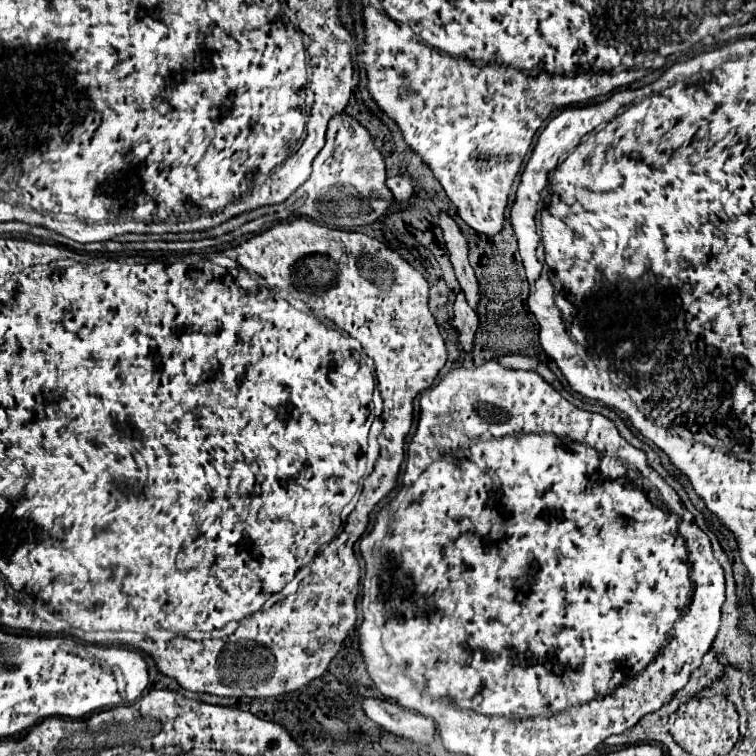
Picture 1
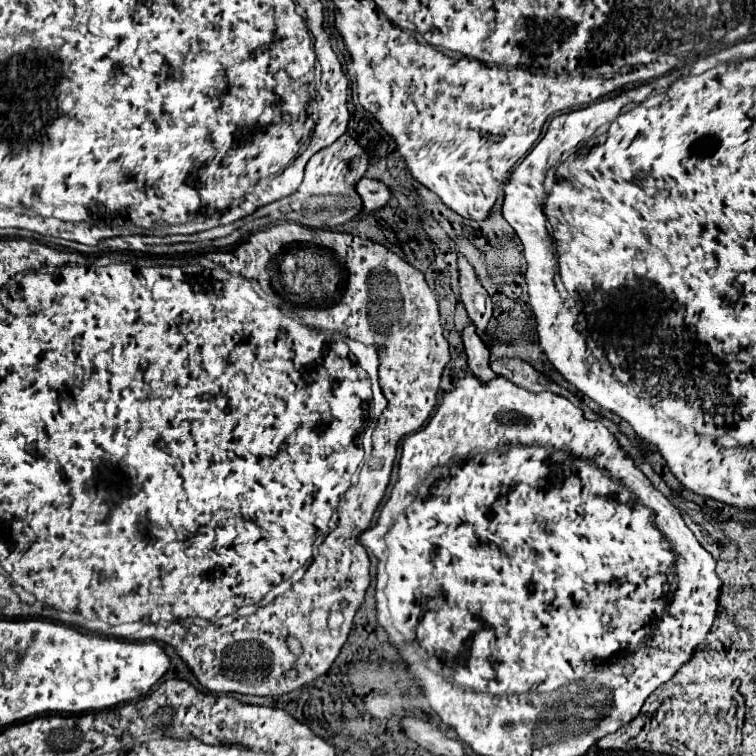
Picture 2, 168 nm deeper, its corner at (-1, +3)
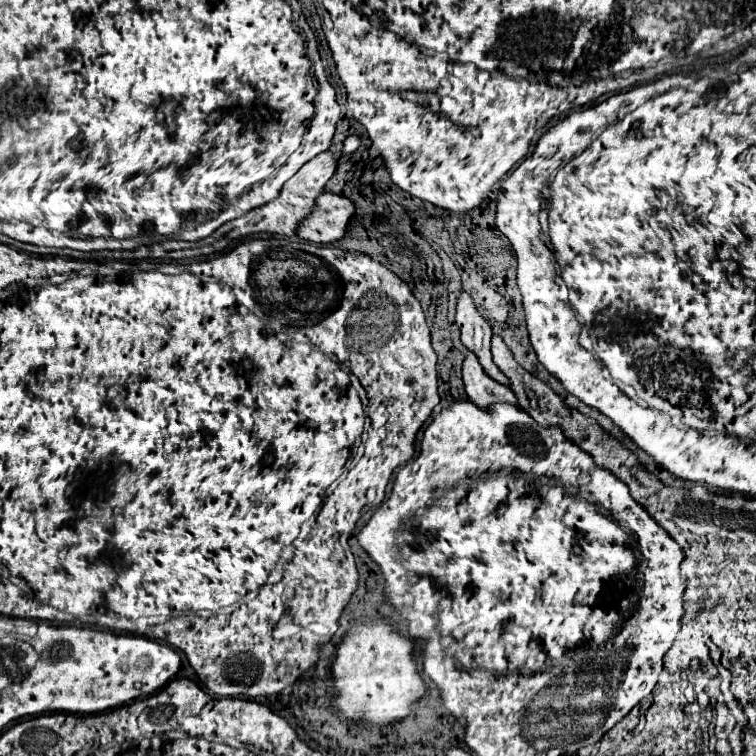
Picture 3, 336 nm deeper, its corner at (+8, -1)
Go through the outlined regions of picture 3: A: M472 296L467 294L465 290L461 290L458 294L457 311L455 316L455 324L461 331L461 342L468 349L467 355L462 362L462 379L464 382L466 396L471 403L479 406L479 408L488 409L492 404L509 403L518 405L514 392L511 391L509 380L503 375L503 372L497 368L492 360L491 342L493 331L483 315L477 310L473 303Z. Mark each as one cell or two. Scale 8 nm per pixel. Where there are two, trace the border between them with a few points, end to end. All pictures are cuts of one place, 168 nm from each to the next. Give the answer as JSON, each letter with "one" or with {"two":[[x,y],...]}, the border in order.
{"A":{"two":[[468,351],[476,357],[478,363],[488,375],[500,383],[509,385]]}}

